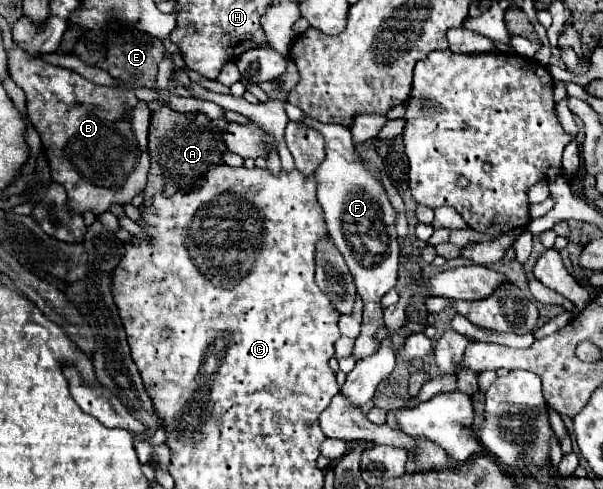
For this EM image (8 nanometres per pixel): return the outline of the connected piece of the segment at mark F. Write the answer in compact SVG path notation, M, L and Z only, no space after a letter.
M304 116L308 126L320 131L326 141L326 159L314 171L318 181L318 203L324 209L324 219L332 241L342 253L358 289L358 295L364 301L364 323L362 333L356 339L354 355L364 359L378 349L376 331L382 329L382 307L380 299L396 285L398 267L400 267L400 245L396 235L396 209L392 207L384 185L374 177L370 167L360 159L352 141L350 129L338 124L320 123Z

